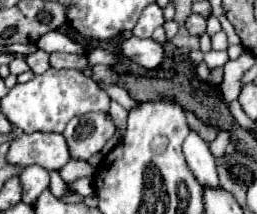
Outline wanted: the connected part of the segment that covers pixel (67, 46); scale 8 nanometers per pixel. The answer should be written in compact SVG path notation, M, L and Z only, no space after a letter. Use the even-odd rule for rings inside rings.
M53 30L53 32L47 32L43 34L39 40L37 40L37 46L45 52L71 52L71 54L85 54L89 56L91 54L91 46L83 46L79 42L73 42L69 36Z

